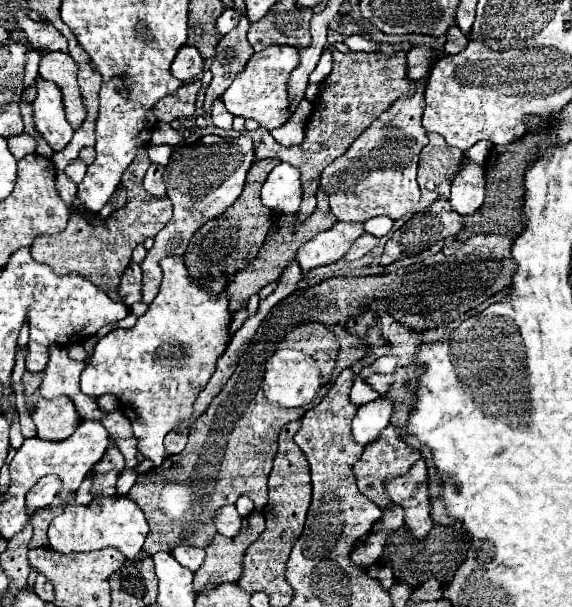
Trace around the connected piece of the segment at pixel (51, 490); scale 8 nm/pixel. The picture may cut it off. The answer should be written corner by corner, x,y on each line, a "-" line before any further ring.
55,475
41,477
41,481
37,481
37,485
33,485
33,489
25,497
27,509
37,511
37,509
51,505
55,501
55,495
59,489
61,489
61,481

